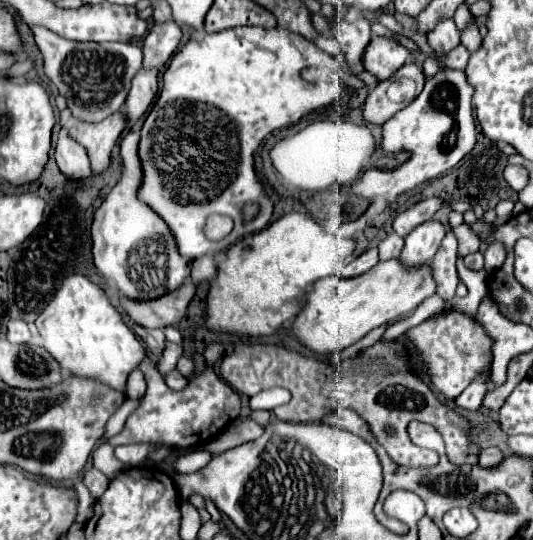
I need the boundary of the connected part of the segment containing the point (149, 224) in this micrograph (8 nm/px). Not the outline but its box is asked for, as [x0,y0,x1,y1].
[92,131,192,299]

